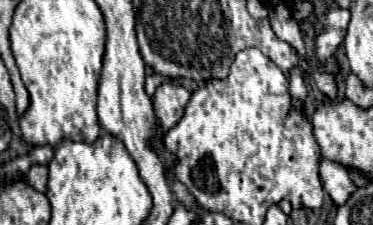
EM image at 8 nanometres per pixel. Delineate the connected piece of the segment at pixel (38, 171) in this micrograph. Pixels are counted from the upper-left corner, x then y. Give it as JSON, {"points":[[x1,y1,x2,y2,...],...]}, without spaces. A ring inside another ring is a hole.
{"points":[[39,164,33,165,26,179,28,184,35,190,45,193,47,190,47,185,45,183,48,181,48,167]]}

